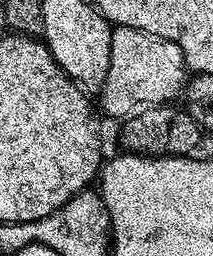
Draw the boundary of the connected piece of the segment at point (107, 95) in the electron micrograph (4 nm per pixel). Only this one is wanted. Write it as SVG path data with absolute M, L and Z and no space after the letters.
M114 27L112 30L112 57L108 61L108 77L104 77L104 85L100 89L100 95L102 95L102 107L100 103L100 111L103 116L106 115L110 119L118 119L117 121L125 121L131 116L141 113L146 107L158 107L162 104L173 104L174 98L181 96L187 88L188 82L188 68L186 65L186 58L184 53L180 49L180 45L168 42L167 39L161 39L156 37L152 33L144 33L140 29L132 29L131 27Z

